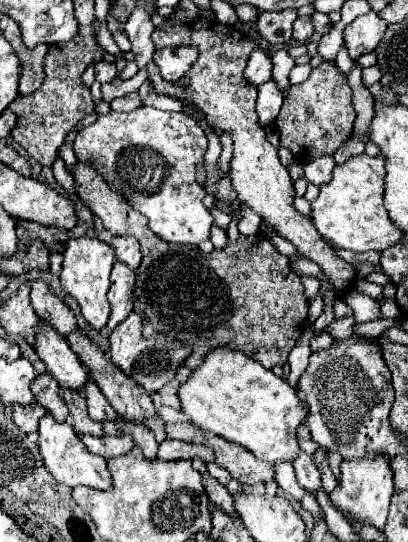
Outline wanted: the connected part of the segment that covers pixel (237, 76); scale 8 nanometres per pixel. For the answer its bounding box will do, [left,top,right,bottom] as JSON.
[148,18,354,292]

